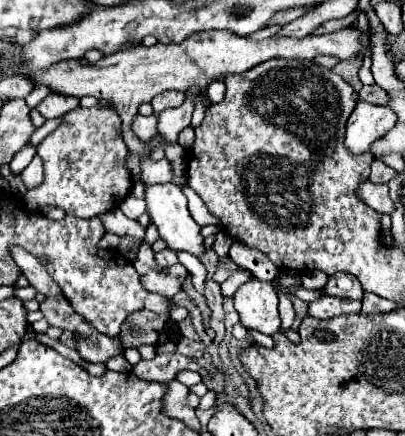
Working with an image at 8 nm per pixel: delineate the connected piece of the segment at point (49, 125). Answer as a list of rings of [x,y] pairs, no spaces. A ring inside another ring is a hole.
[[[51,119],[51,121],[45,121],[45,125],[43,127],[39,127],[37,131],[35,131],[35,135],[33,135],[33,139],[31,139],[31,145],[37,145],[45,135],[49,135],[51,131],[55,131],[55,127],[59,125],[59,123],[55,123],[57,119]]]

